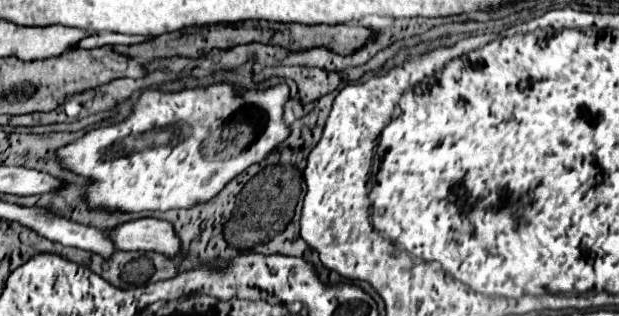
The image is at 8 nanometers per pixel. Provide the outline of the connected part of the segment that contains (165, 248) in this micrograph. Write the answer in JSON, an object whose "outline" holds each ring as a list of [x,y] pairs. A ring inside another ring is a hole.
{"outline":[[[138,218],[124,222],[112,230],[106,230],[112,242],[120,250],[152,250],[166,256],[180,254],[180,242],[170,222],[156,218]]]}

